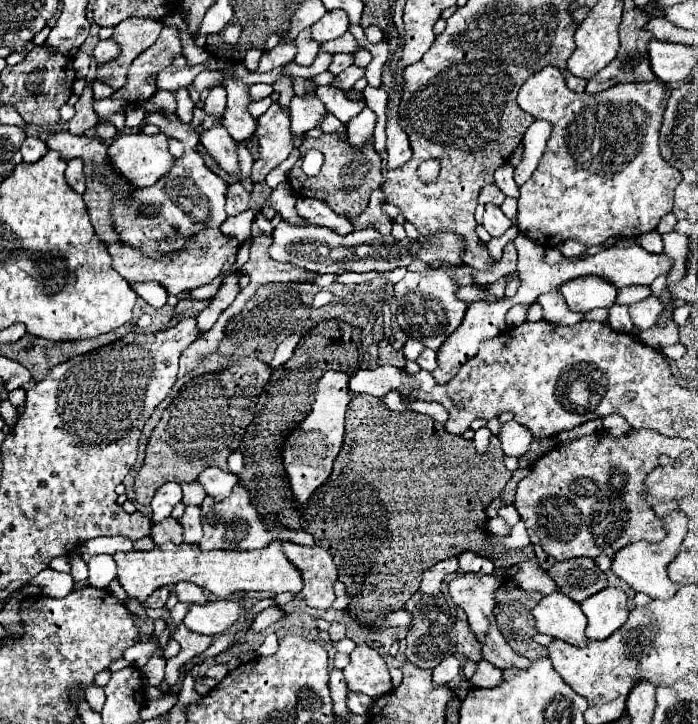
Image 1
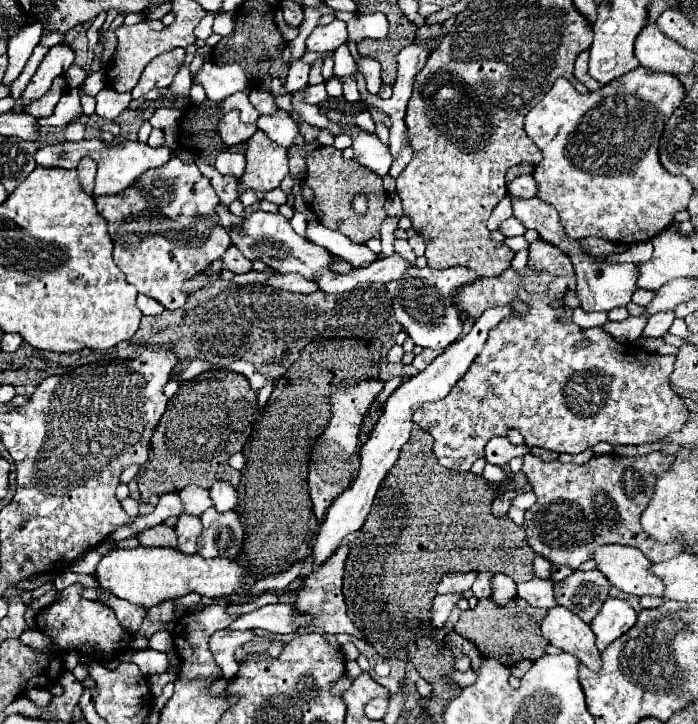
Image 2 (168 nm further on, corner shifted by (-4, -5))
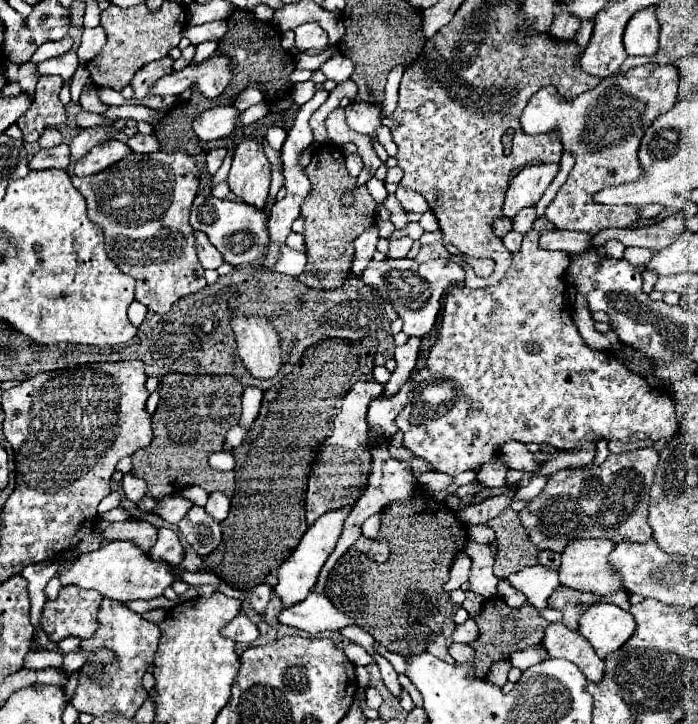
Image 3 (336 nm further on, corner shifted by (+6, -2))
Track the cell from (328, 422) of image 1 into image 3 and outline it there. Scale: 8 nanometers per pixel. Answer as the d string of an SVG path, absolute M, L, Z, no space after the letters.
M370 380L370 382L356 382L340 402L340 412L334 418L332 434L322 444L322 450L314 458L314 466L310 468L308 490L306 490L306 522L312 526L322 514L336 510L336 508L350 508L354 506L366 486L368 476L372 472L372 458L368 450L368 422L366 412L374 398L384 392L384 386Z

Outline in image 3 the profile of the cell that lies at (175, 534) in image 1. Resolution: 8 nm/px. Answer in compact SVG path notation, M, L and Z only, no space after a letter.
M126 520L126 522L114 522L110 524L104 532L102 538L112 542L112 540L128 540L134 542L142 552L148 552L150 546L154 546L158 530L150 522L140 522L140 520Z

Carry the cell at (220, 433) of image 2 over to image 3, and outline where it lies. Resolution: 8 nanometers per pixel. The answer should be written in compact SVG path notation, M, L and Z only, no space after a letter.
M166 374L158 384L160 404L152 416L154 438L144 450L136 450L132 458L132 474L146 482L146 494L168 496L178 494L186 486L202 486L206 492L224 492L234 496L234 472L216 472L208 464L208 456L222 450L226 432L240 420L240 398L244 386L232 376L190 376Z

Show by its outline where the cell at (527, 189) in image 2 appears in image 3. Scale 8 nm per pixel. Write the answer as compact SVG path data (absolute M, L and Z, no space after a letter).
M538 164L526 166L518 176L514 176L506 192L504 216L512 220L522 208L534 206L542 198L550 182L556 178L558 170L560 164Z

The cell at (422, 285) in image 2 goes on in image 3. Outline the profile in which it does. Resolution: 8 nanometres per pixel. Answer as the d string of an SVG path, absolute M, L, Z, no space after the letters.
M408 258L382 262L370 260L360 280L366 282L368 286L374 286L380 292L380 296L396 308L398 316L404 320L404 332L408 336L422 338L434 328L440 312L440 300L446 294L446 290L464 280L464 270L460 264L452 260L428 260L424 264L416 264L414 260Z

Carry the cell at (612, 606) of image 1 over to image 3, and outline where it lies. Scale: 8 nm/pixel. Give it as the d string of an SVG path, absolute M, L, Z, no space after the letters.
M592 604L580 616L580 634L600 658L618 650L636 630L634 616L614 604Z

